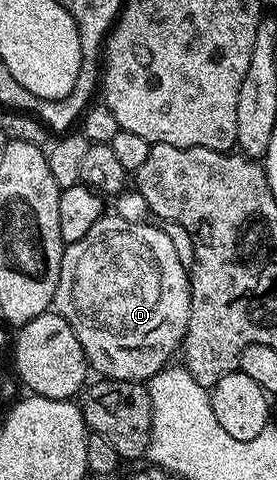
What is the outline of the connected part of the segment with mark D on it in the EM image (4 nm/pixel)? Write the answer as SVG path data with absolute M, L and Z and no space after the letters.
M104 215L99 218L97 223L93 223L93 227L89 227L89 231L85 231L85 235L80 241L70 242L64 248L63 258L61 259L61 275L57 283L53 305L60 315L70 320L72 329L81 331L82 336L80 336L79 342L87 356L87 364L94 372L95 369L99 372L98 376L100 378L113 381L146 383L150 381L151 376L157 371L161 371L174 358L171 357L174 353L176 356L180 352L183 337L187 334L189 311L191 310L191 278L189 269L188 266L181 263L181 259L177 259L177 251L173 248L173 242L170 241L169 235L165 235L165 231L158 224L142 225L139 221L126 221L123 217Z

